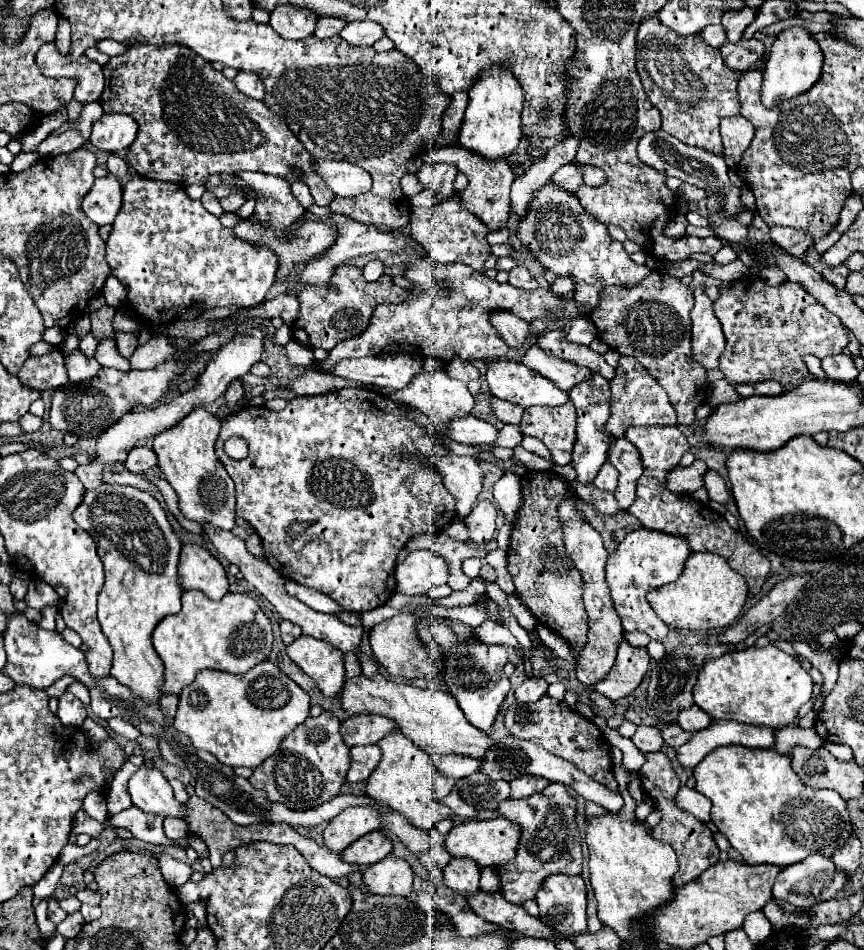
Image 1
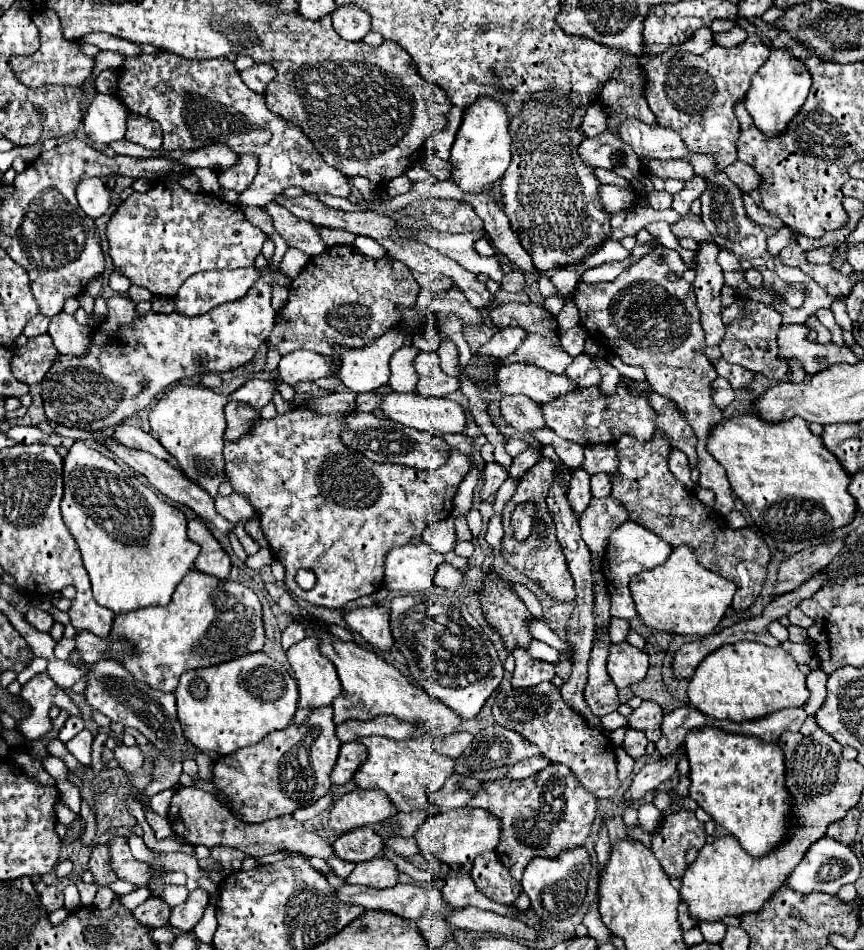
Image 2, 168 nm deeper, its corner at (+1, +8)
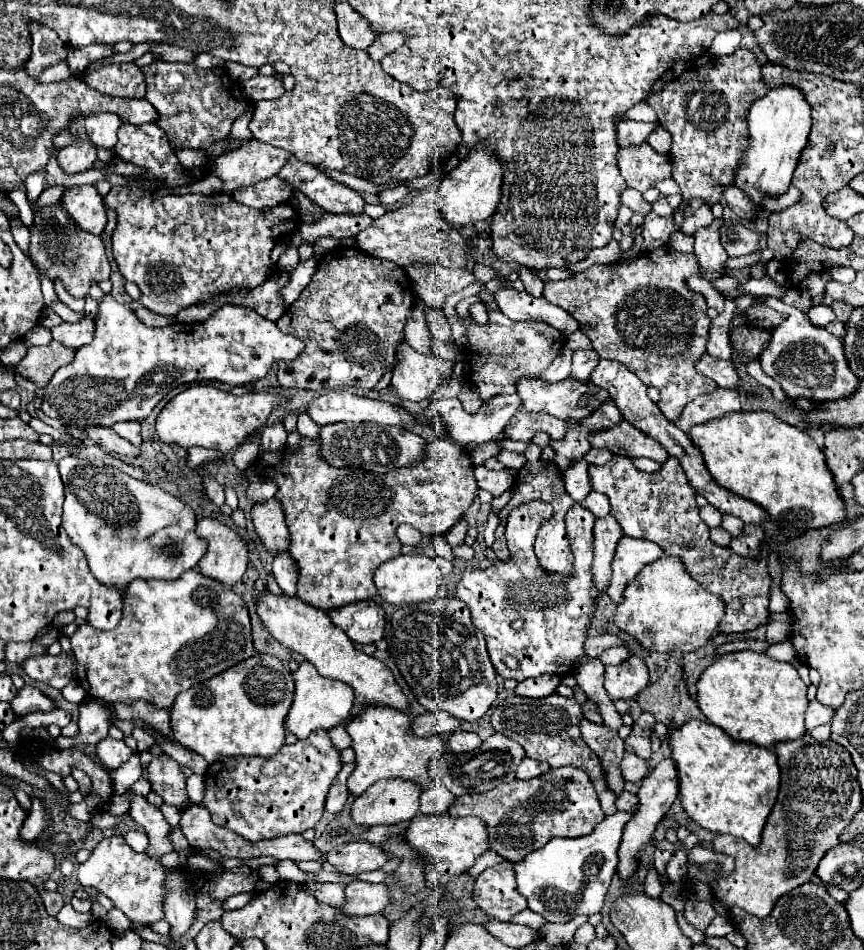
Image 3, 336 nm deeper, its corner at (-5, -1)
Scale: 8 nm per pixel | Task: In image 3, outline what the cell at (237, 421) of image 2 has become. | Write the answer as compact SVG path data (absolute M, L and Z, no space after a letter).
M255 433L253 439L247 441L247 443L243 443L243 445L235 451L235 455L233 455L235 465L237 465L241 471L245 471L245 469L255 461L255 457L257 457L257 451L259 451L259 439L257 439L257 437L259 437L259 435Z

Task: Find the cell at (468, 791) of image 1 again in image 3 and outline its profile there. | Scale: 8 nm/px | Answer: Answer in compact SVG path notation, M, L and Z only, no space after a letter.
M435 783L431 789L427 789L421 795L419 811L423 815L441 815L441 813L447 813L447 809L449 809L453 799L455 797L451 795L451 791L443 783Z

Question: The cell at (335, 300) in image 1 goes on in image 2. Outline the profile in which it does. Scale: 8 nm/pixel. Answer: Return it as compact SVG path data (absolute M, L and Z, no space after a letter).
M355 246L325 248L321 254L311 256L305 268L301 270L301 274L291 282L289 302L283 310L277 312L275 328L267 344L277 346L281 354L289 354L303 348L303 350L333 356L339 362L339 356L335 354L335 350L331 350L333 342L341 346L351 346L351 348L367 346L369 342L383 336L389 328L393 328L399 322L401 312L397 310L397 306L413 306L419 292L421 292L421 286L413 278L411 270L399 260L391 260L391 258L369 260Z

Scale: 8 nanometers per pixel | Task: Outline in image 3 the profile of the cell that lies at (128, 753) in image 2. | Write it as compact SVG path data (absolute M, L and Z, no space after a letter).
M109 735L97 743L99 759L111 769L117 769L123 761L127 761L131 757L131 753L133 751L123 741L117 741L117 739L109 737Z

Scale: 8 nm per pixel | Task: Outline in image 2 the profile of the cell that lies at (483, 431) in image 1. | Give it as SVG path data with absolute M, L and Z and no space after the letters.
M375 392L359 394L357 396L357 410L361 412L373 412L375 408L381 408L389 420L401 422L409 428L427 430L433 434L447 434L447 432L465 432L467 430L467 414L465 408L459 402L447 400L447 398L425 398L419 394L397 394L391 392L387 396L377 396Z

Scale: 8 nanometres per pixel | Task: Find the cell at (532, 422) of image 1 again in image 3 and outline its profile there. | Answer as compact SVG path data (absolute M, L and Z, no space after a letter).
M621 421L619 425L615 425L615 429L605 429L603 433L593 433L591 445L605 447L615 455L623 455L623 457L631 457L631 459L647 457L657 463L665 463L669 457L667 449L661 443L647 437L645 433L639 433L627 421Z

